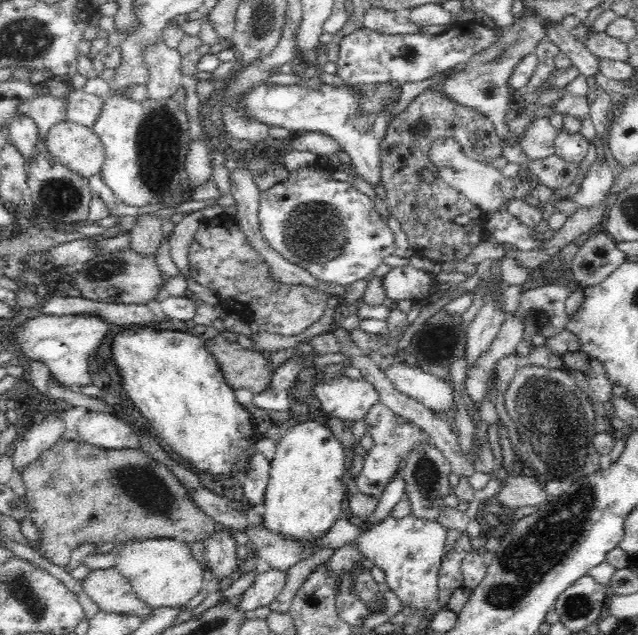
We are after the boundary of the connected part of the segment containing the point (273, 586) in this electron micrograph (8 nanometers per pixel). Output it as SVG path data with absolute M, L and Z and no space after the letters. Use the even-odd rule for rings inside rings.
M269 570L263 574L257 574L253 584L243 592L237 609L242 610L251 618L257 608L268 606L280 594L287 582L287 571Z

